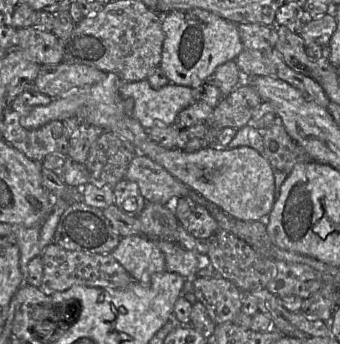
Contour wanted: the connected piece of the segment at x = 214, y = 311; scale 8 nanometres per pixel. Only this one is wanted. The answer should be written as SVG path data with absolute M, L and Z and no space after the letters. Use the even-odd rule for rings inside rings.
M197 277L191 293L205 306L216 325L233 322L241 312L242 291L223 277Z

